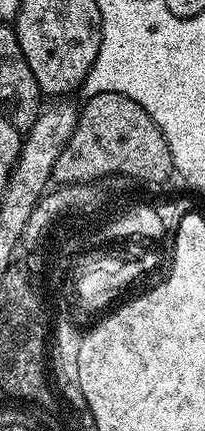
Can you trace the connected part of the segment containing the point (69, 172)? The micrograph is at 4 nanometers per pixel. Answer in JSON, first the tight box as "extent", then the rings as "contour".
{"extent":[52,93,173,186],"contour":[[[99,93],[88,97],[85,102],[84,109],[82,105],[79,110],[74,135],[66,143],[62,155],[58,155],[58,163],[54,163],[52,181],[57,186],[78,185],[103,177],[123,177],[133,182],[149,181],[152,185],[160,185],[168,176],[173,176],[170,147],[162,131],[156,126],[154,119],[150,119],[150,115],[146,115],[146,111],[142,111],[142,107],[134,103],[134,99],[126,99],[126,95],[117,93]]]}

